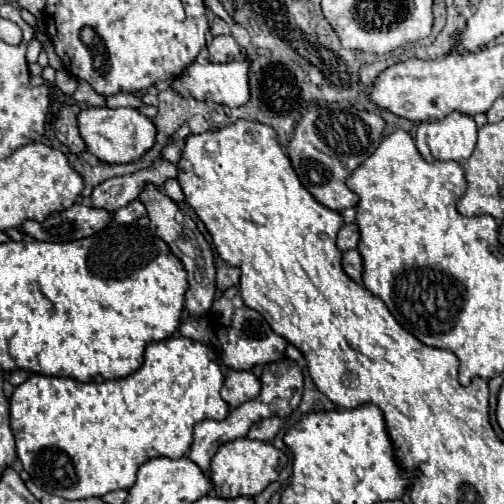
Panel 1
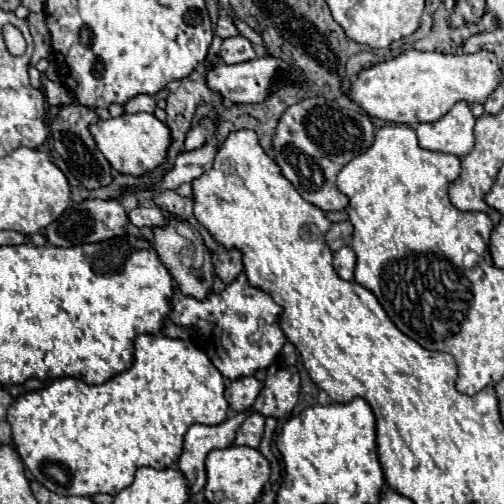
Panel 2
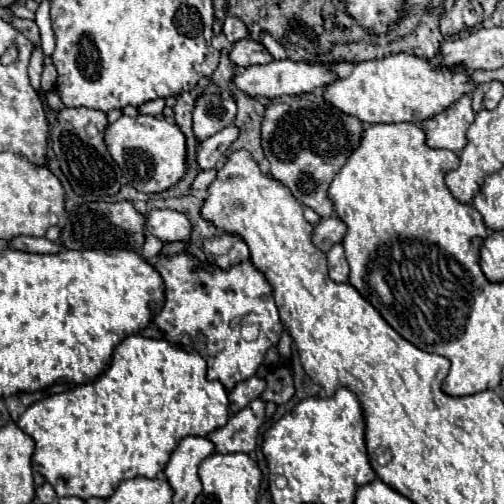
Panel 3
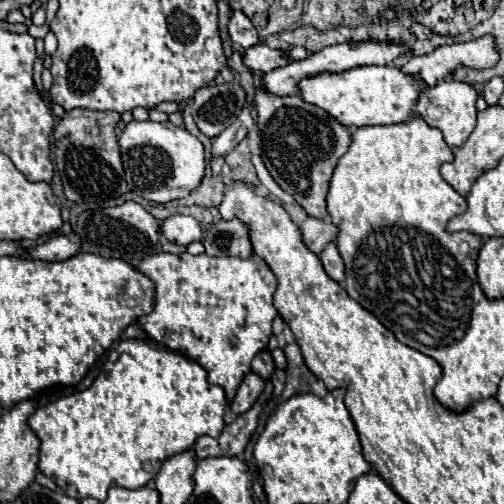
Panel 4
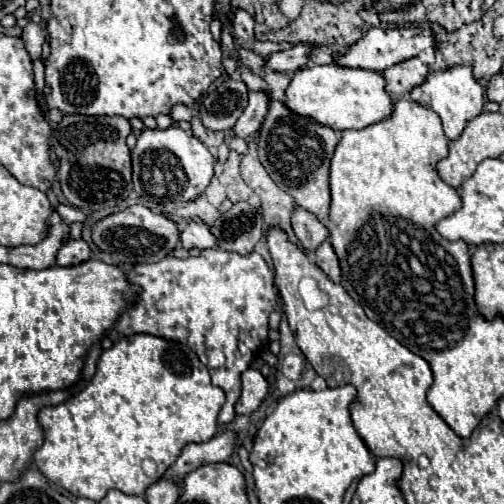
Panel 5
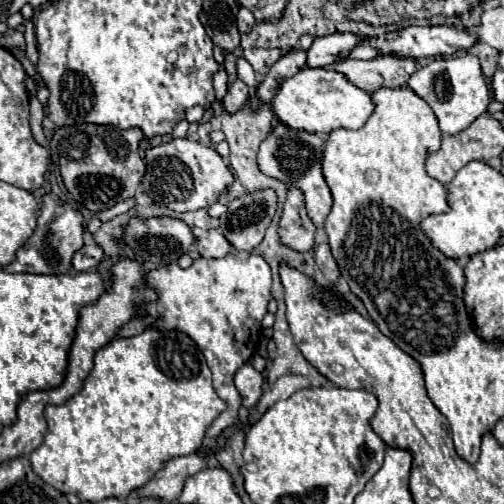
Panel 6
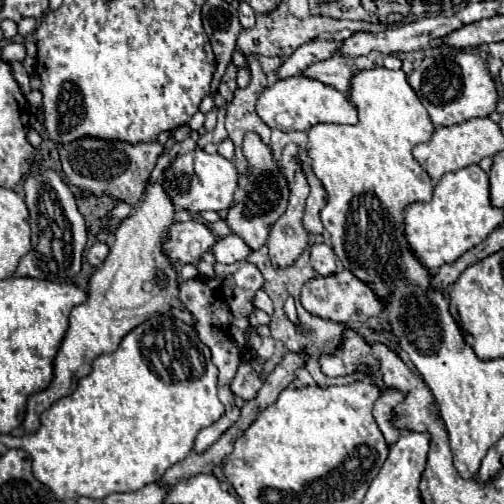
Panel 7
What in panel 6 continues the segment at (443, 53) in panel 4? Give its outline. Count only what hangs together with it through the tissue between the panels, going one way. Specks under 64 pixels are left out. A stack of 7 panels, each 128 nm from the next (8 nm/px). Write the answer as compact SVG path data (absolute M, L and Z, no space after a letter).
M380 56L374 60L340 60L326 70L340 72L356 88L370 92L380 86L406 86L412 72L416 72L416 62L412 58Z

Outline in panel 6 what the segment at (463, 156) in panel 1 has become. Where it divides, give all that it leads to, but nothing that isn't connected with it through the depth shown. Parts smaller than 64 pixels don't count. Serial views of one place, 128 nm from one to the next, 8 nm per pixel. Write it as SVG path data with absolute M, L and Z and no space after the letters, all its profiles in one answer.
M474 54L428 60L428 64L420 66L410 76L408 88L412 88L434 110L444 134L458 134L466 130L478 116L488 110L490 104L490 88Z

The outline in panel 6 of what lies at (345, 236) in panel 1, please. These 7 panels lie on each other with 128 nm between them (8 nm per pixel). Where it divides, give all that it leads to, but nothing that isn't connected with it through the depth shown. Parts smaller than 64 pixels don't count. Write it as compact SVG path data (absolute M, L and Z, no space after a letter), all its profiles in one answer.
M288 184L288 196L278 224L280 244L296 252L308 252L314 246L314 234L316 234L316 226L306 214L302 190Z

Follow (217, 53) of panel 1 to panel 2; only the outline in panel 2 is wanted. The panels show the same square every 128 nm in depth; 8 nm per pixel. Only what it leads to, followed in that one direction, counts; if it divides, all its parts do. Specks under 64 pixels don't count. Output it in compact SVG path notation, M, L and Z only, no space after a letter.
M236 36L236 38L226 38L220 50L220 58L224 64L240 64L240 62L248 62L258 58L250 40L246 40L244 36Z

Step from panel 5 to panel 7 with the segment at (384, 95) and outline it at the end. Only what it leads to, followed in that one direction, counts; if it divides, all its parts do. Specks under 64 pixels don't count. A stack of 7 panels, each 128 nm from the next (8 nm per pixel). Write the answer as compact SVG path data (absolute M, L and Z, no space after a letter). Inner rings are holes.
M292 76L286 80L278 80L274 86L268 86L256 102L258 116L270 126L278 128L282 132L298 132L308 130L314 124L320 122L334 122L334 124L356 124L356 108L348 104L348 96L342 92L336 92L334 88L328 88L326 84L320 84L318 80L304 78L304 76ZM286 114L290 118L290 126L284 126L278 122L278 118Z

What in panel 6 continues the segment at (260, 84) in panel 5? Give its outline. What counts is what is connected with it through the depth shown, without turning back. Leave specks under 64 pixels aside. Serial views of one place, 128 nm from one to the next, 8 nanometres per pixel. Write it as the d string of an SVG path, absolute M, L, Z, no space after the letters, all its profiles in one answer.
M238 58L236 66L238 66L238 78L240 78L242 82L246 82L248 86L254 86L254 84L258 84L258 82L256 82L256 74L254 74L252 66L248 64L248 60L244 60L244 58Z

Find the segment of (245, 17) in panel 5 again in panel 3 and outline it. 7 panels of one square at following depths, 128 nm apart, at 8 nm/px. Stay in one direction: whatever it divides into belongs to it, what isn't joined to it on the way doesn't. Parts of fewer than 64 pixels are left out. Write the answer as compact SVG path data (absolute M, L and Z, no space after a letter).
M230 14L224 20L224 36L234 44L234 42L238 42L242 38L248 38L248 28L246 28L246 24L238 16Z

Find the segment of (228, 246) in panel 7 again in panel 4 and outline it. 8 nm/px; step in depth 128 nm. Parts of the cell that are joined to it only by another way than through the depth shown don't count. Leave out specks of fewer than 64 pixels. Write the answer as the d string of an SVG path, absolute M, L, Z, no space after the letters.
M176 214L162 222L162 236L174 244L188 246L192 242L200 242L204 236L204 230L202 230L200 222L194 220L192 216Z

